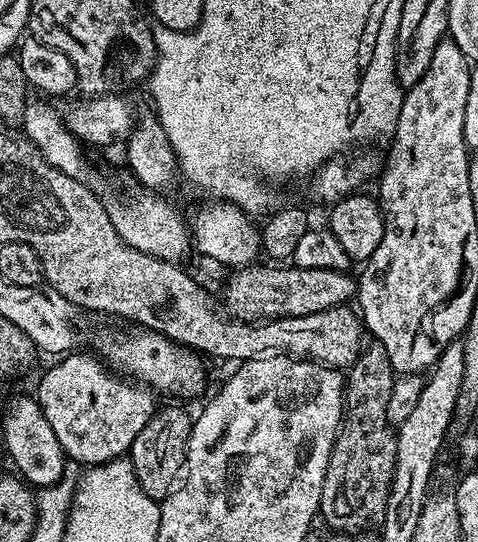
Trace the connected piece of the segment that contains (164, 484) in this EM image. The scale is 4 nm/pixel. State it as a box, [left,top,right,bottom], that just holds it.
[130,407,194,501]

